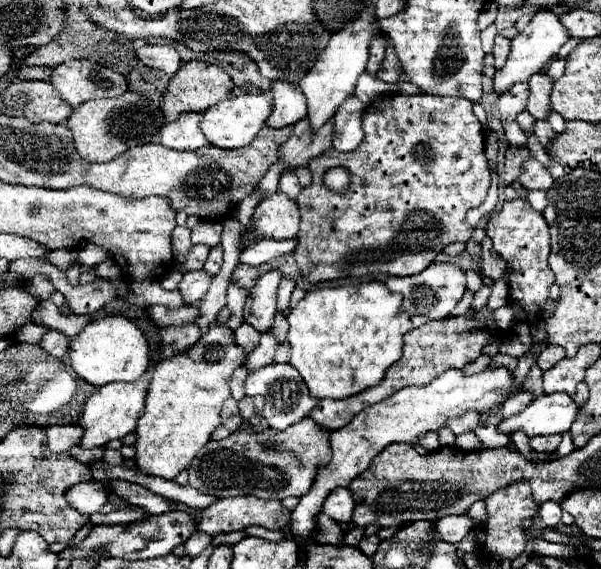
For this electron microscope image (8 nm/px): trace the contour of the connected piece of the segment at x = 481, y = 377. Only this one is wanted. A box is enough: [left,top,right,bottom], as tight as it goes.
[290,367,512,547]

